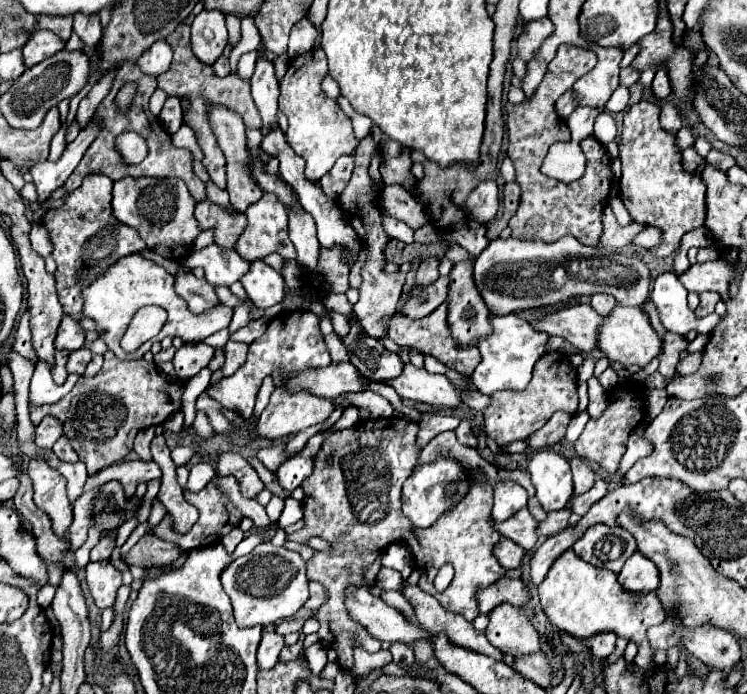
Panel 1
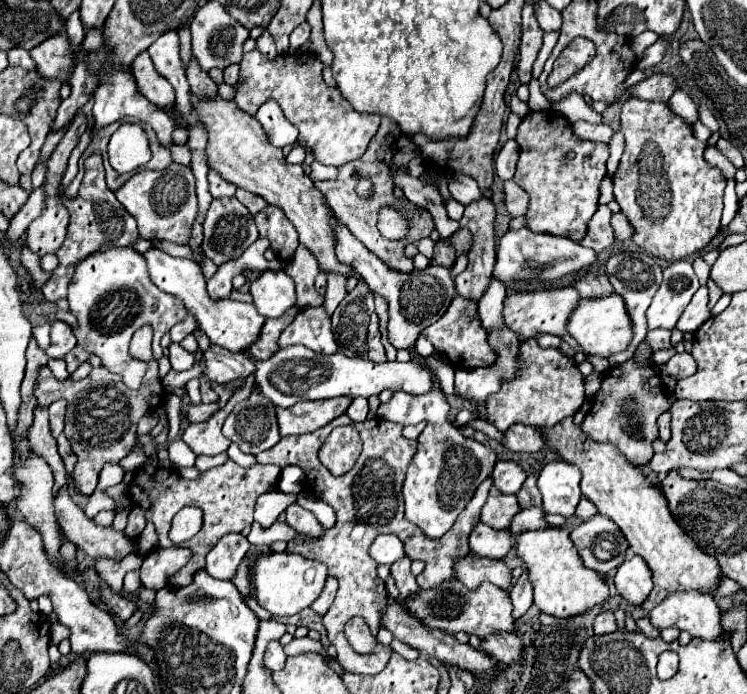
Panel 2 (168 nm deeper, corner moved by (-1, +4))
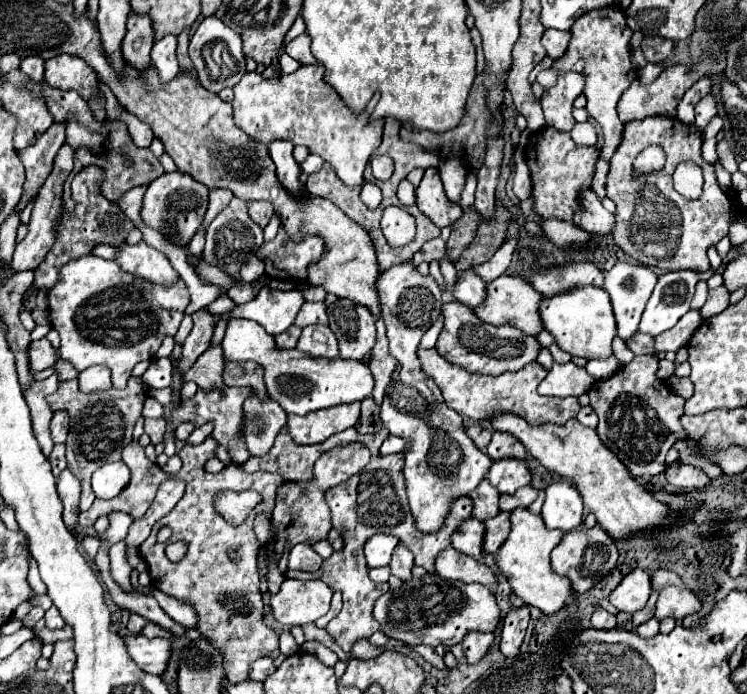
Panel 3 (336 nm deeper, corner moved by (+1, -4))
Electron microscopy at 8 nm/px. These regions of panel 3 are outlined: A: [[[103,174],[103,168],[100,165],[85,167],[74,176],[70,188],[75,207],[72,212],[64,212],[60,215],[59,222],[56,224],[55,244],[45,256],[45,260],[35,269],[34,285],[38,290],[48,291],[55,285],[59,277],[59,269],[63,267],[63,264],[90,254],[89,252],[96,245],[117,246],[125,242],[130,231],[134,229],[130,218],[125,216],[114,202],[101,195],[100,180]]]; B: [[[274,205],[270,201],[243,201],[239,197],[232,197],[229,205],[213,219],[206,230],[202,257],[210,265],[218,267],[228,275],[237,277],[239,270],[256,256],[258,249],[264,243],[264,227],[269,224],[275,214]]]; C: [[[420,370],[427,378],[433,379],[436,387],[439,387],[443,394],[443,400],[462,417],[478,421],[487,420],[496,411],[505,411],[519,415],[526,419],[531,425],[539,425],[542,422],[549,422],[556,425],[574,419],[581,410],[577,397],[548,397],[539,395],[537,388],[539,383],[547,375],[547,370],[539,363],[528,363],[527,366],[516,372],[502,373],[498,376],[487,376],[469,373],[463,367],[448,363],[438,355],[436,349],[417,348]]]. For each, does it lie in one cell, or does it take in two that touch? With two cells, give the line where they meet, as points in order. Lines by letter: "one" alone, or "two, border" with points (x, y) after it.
A: one
B: two, border (248, 204), (247, 211), (249, 215), (263, 228)
C: one

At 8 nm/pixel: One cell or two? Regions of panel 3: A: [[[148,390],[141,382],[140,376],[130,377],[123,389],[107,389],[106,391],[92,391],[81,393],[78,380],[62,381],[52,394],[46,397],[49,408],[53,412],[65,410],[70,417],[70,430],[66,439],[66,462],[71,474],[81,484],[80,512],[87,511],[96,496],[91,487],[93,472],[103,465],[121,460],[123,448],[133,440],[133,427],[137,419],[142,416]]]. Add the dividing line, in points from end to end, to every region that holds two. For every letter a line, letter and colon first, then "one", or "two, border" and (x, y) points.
A: one

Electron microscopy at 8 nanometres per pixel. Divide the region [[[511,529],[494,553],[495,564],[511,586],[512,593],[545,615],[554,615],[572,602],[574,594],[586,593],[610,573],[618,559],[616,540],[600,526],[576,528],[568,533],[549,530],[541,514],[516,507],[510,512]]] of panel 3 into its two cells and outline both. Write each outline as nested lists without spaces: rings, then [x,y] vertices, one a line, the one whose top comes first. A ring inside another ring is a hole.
[[[516,507],[513,512],[510,512],[510,520],[511,529],[508,531],[508,537],[494,553],[495,564],[506,577],[512,593],[521,597],[527,606],[533,605],[545,615],[554,615],[574,598],[571,582],[555,574],[550,562],[550,553],[561,543],[564,533],[549,530],[541,514],[536,515],[524,507]]]
[[[600,526],[592,528],[576,528],[564,533],[561,543],[550,553],[550,562],[555,574],[559,574],[571,582],[574,594],[586,593],[598,583],[602,577],[610,573],[618,559],[616,540]]]

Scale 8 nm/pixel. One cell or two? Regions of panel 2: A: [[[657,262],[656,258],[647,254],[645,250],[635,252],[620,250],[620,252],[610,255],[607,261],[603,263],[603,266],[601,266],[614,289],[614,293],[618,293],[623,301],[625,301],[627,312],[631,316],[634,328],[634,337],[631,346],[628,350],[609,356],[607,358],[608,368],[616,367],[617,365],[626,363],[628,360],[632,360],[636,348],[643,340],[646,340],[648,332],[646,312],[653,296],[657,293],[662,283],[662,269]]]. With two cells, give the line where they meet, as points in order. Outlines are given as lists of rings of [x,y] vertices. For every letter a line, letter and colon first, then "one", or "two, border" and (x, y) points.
A: one

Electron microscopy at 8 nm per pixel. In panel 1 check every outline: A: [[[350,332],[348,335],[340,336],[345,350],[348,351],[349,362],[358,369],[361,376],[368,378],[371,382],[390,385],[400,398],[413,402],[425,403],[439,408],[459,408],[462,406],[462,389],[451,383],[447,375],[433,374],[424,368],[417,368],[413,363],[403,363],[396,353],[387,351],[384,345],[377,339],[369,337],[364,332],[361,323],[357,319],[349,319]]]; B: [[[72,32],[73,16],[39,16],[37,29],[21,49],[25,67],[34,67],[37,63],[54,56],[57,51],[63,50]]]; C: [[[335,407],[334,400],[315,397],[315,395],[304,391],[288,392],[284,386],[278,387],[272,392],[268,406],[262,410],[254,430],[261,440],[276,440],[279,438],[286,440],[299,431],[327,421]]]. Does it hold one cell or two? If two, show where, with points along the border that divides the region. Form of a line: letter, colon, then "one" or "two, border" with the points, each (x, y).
A: two, border (405, 364), (395, 377), (382, 379), (379, 382)
B: two, border (37, 29), (45, 28), (51, 30), (65, 41)
C: one

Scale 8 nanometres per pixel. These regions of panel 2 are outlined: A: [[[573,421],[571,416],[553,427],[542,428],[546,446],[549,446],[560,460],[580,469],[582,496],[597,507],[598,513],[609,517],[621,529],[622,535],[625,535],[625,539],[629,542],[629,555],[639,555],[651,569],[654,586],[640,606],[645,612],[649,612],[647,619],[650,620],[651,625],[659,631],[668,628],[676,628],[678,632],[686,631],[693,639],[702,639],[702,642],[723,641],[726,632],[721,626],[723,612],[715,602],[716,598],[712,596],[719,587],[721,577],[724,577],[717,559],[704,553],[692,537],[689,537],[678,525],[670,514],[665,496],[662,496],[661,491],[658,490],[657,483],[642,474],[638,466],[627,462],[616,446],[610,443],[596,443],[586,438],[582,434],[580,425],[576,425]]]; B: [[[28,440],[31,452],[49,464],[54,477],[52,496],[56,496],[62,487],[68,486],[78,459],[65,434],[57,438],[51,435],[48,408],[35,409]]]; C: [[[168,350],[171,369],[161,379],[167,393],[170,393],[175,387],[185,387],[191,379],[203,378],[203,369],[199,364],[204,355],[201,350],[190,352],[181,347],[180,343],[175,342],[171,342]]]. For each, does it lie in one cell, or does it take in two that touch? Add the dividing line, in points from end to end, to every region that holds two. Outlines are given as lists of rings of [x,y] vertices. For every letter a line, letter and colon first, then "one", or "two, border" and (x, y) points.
A: two, border (711, 594), (709, 592), (697, 591), (672, 593), (663, 598), (650, 612)
B: two, border (56, 438), (57, 452), (70, 473)
C: two, border (196, 352), (194, 363), (190, 368), (182, 371), (171, 368)

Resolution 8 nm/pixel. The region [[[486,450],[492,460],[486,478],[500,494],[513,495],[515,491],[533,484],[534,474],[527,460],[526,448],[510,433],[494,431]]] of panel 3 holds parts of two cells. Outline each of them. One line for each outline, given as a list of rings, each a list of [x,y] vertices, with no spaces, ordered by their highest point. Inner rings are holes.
[[[494,431],[490,442],[486,455],[489,455],[492,461],[505,459],[506,457],[516,457],[516,459],[528,457],[523,443],[510,433]]]
[[[506,457],[492,461],[486,478],[500,494],[513,495],[520,488],[533,484],[534,474],[527,458]]]

